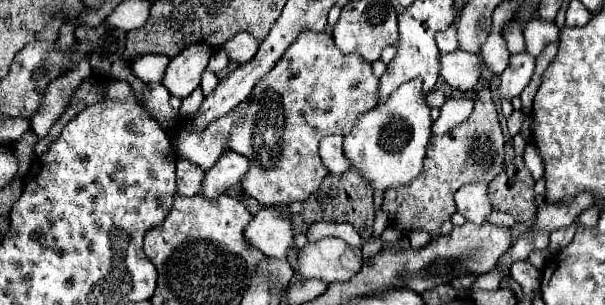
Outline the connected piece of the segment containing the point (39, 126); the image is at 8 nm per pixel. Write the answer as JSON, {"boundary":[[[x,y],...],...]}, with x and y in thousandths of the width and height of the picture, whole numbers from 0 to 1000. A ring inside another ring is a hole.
{"boundary":[[[145,197],[129,203],[122,230],[96,256],[96,269],[86,269],[76,295],[76,321],[69,328],[69,354],[50,387],[50,413],[63,452],[79,446],[83,420],[99,393],[106,361],[116,348],[119,308],[129,295],[129,282],[152,249],[152,223]]]}

